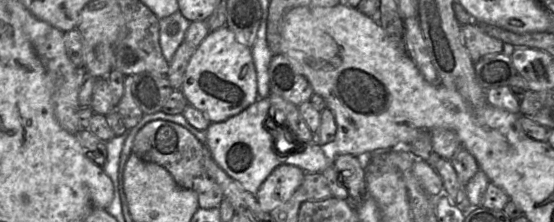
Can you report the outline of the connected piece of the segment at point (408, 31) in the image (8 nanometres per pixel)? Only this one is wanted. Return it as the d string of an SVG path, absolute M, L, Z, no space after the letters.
M409 17L403 19L404 48L411 57L426 81L432 84L439 83L438 74L429 53L420 28L419 18Z

